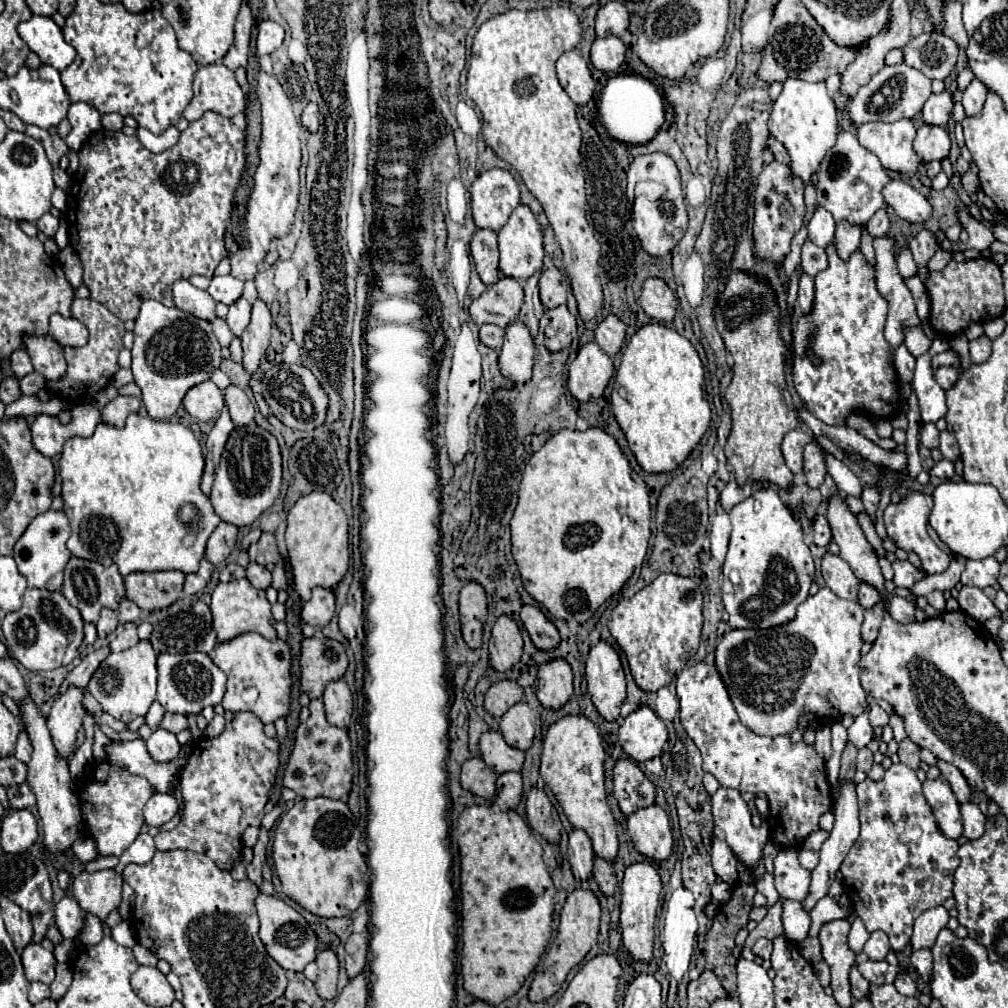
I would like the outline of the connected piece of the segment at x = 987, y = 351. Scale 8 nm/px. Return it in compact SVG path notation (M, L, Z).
M981 336L973 342L969 342L969 354L971 354L973 364L987 362L989 356L991 356L991 340L987 336Z

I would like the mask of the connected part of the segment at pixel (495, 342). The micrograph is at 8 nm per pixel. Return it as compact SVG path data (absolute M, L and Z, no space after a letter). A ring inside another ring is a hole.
M483 324L481 330L479 330L479 340L485 346L489 346L489 348L493 348L497 352L499 352L499 348L503 344L503 336L505 336L505 330L495 326L495 324Z

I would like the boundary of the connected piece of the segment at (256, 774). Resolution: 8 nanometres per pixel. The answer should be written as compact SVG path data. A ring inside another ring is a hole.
M235 712L233 720L225 724L225 730L217 738L201 738L193 744L193 750L179 776L181 794L185 800L185 812L181 824L173 830L159 832L155 836L157 850L193 850L207 854L221 870L231 870L243 848L243 832L247 826L261 826L265 816L265 804L269 800L269 790L275 782L279 768L279 742L277 738L267 738L263 732L263 722L251 712Z

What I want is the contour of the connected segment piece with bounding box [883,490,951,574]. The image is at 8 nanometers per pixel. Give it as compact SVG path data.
M915 490L911 494L907 494L899 504L889 502L889 506L883 512L883 522L887 526L887 536L889 540L895 542L897 548L905 550L905 552L915 552L921 558L923 568L927 570L927 574L937 574L937 572L945 572L949 562L951 562L951 554L943 552L929 536L927 532L927 520L933 508L933 500L931 494L925 494L921 490Z

